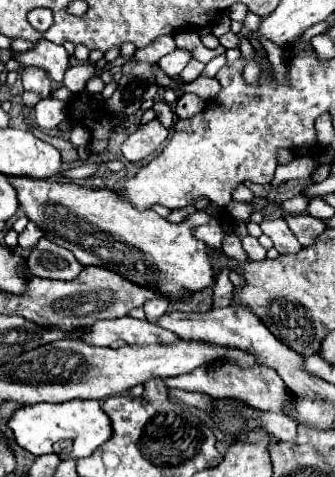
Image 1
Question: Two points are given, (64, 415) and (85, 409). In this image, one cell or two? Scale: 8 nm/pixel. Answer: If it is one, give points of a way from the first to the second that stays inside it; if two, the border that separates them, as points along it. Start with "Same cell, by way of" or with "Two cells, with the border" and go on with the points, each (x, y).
Same cell, by way of (79, 420), (89, 409)

